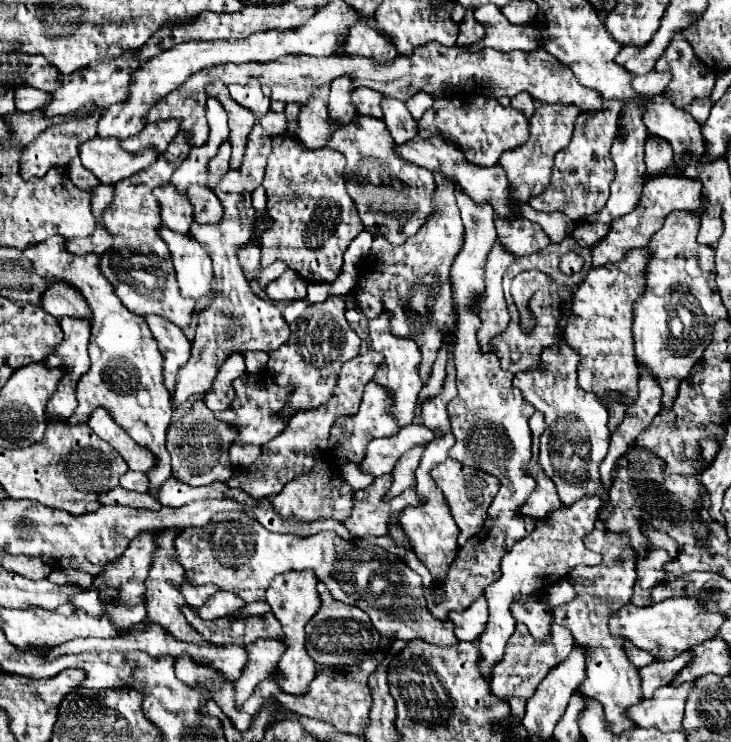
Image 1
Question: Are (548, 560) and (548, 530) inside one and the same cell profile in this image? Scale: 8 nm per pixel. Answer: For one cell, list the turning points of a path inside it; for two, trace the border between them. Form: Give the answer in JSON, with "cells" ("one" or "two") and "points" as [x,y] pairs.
{"cells":"one","points":[[546,555]]}

